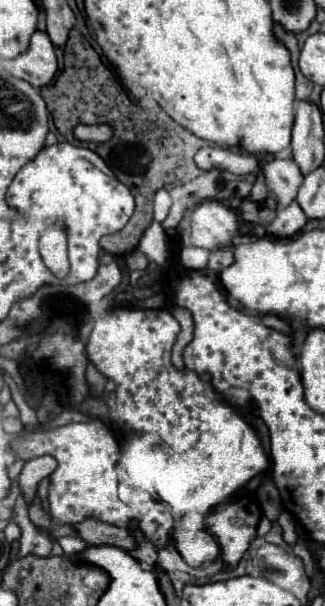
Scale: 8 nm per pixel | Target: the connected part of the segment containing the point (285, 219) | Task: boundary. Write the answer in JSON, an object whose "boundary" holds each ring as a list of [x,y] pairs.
{"boundary":[[[292,202],[290,206],[280,208],[280,210],[276,212],[276,218],[274,218],[272,224],[268,226],[268,230],[270,230],[272,236],[278,236],[278,238],[282,236],[282,238],[286,238],[286,236],[292,236],[292,234],[296,234],[298,230],[302,230],[306,222],[308,222],[308,218],[304,216],[304,212],[302,212],[302,208],[298,206],[298,202]]]}

